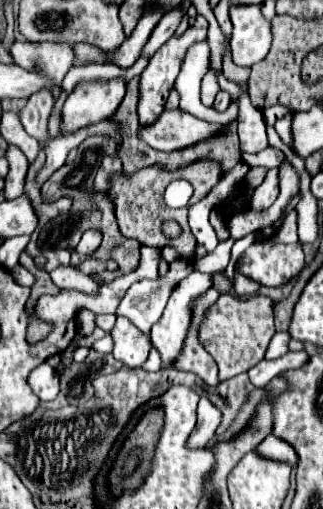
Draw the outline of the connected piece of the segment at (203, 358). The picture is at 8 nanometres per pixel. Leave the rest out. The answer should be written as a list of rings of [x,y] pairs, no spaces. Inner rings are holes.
[[[195,313],[195,321],[191,321],[191,331],[187,335],[187,343],[183,347],[183,355],[179,357],[179,363],[175,365],[181,371],[189,371],[195,373],[197,377],[201,377],[207,385],[215,387],[219,385],[219,369],[217,363],[213,361],[213,357],[205,351],[205,347],[199,343],[199,327],[201,327],[201,319],[205,313]]]

